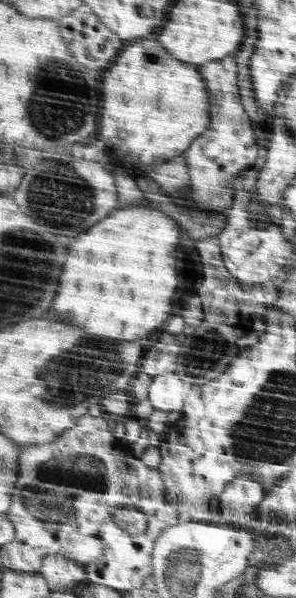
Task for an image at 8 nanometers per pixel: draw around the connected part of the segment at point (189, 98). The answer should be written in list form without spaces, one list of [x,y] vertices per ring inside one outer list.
[[[158,34],[139,44],[128,43],[113,66],[104,72],[105,112],[101,138],[107,142],[109,150],[117,154],[117,158],[123,156],[136,166],[141,163],[163,165],[192,148],[192,144],[209,130],[212,123],[211,92],[203,70],[199,70],[195,64],[187,64],[171,56],[158,40]]]

